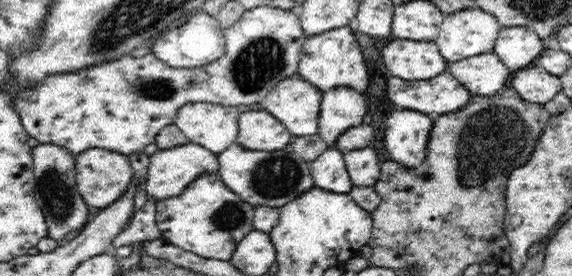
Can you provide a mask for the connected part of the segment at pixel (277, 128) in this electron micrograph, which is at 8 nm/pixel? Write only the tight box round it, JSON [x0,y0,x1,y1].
[236,111,293,151]

